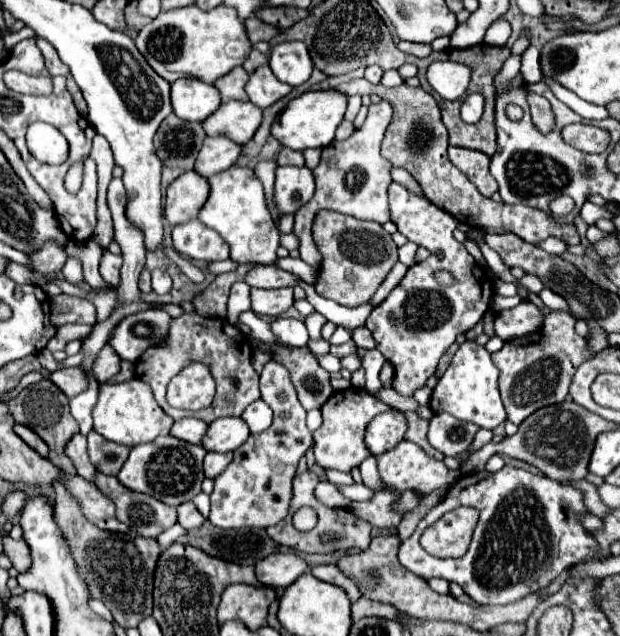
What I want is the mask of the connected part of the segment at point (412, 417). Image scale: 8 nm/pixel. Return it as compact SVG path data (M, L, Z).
M406 412L404 416L406 416L406 422L408 422L408 430L406 430L404 438L410 440L410 442L414 442L414 444L418 444L428 456L432 456L432 458L436 458L436 460L442 460L444 454L440 454L436 448L432 448L430 442L428 442L428 438L426 438L428 420L422 420L422 418L420 418L418 414L414 414L414 412Z

